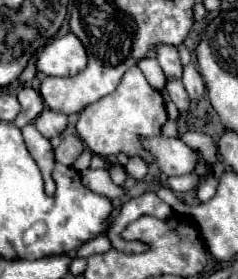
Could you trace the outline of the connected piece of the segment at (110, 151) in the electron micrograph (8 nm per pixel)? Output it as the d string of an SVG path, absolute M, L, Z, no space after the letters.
M133 66L127 70L115 92L107 94L99 102L93 102L79 114L77 134L93 154L107 158L123 152L127 156L139 156L147 164L151 164L155 158L151 158L151 152L143 146L143 138L159 136L161 126L165 122L167 110L161 94L155 88L151 88L143 72L137 66Z

